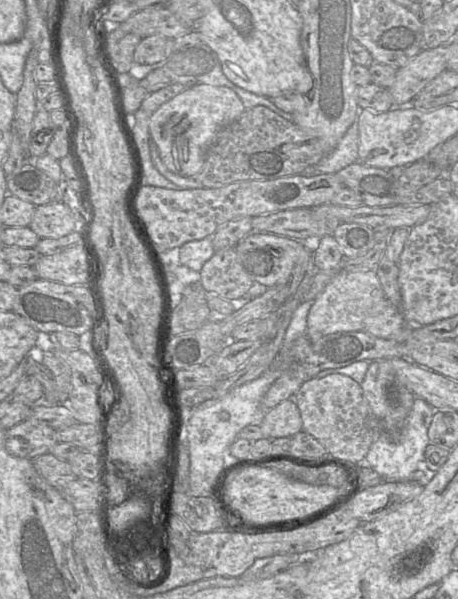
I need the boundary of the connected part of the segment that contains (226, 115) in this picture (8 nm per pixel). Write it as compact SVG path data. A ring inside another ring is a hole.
M197 83L162 104L151 116L149 130L167 168L181 176L197 176L219 131L245 111L239 96L225 86Z

